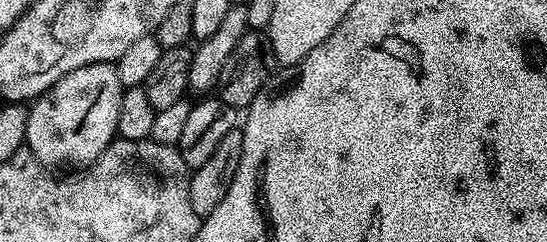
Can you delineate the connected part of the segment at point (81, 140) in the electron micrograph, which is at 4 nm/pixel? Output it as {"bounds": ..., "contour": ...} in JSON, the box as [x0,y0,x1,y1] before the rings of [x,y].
{"bounds":[26,62,122,168],"contour":[[[99,62],[98,64],[90,64],[82,68],[74,68],[74,72],[62,76],[62,80],[55,82],[47,92],[41,94],[39,98],[31,103],[28,112],[28,123],[26,124],[26,146],[29,151],[32,149],[31,157],[48,168],[58,165],[59,162],[84,162],[83,164],[95,162],[96,157],[110,145],[113,138],[117,137],[116,125],[118,124],[118,104],[120,103],[121,93],[122,87],[118,80],[118,72],[116,71],[115,65],[111,62]]]}

